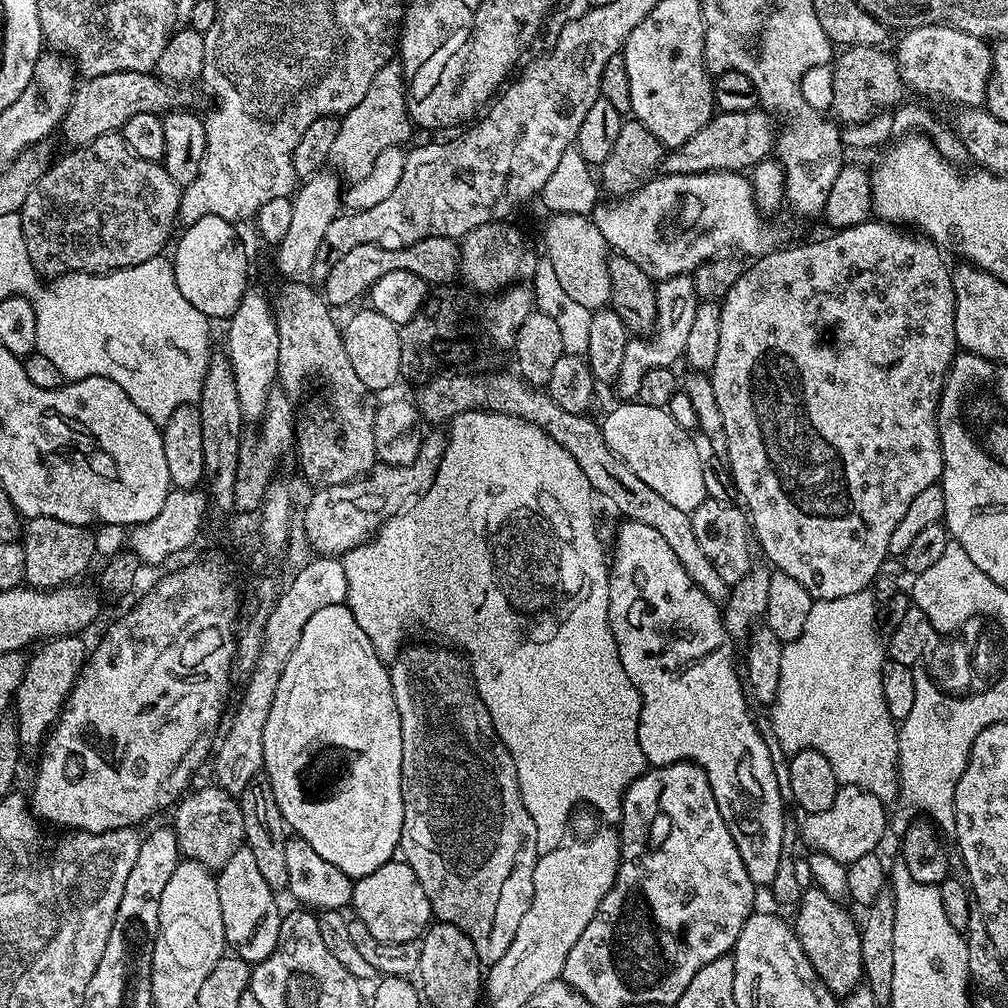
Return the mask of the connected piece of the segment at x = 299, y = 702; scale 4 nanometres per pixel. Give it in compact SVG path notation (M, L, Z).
M347 603L326 606L310 614L310 622L302 626L302 638L294 646L294 654L286 661L286 670L282 670L282 679L278 681L278 691L274 694L274 706L270 706L270 718L266 718L266 730L262 734L264 751L263 771L274 790L278 810L282 810L285 825L295 835L301 836L330 866L338 866L342 874L352 877L353 881L361 880L366 874L374 874L389 860L397 855L402 834L404 803L402 802L402 722L398 718L398 706L394 702L394 690L388 673L389 665L377 654L370 638L358 626L354 614Z

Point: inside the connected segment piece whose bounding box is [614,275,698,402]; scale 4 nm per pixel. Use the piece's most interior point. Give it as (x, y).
(676, 300)

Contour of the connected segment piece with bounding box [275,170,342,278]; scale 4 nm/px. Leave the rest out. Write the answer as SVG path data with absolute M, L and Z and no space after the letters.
M321 170L313 172L307 177L308 180L297 187L291 197L294 215L290 218L290 227L286 238L275 249L276 268L284 275L284 278L292 278L295 272L311 273L312 262L318 254L318 246L322 246L322 237L330 222L334 222L336 216L342 212L342 180L335 171Z

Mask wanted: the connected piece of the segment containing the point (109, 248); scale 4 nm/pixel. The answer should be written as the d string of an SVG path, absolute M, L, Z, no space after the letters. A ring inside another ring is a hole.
M119 131L102 134L94 138L94 142L73 147L69 152L72 153L61 160L59 157L44 171L44 176L34 182L19 210L26 248L37 273L44 278L77 272L108 273L161 255L172 232L172 223L175 225L180 215L182 191L181 185L170 178L163 163L138 158L138 154L126 146Z

